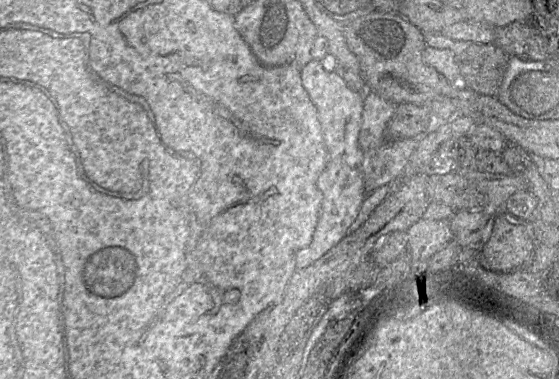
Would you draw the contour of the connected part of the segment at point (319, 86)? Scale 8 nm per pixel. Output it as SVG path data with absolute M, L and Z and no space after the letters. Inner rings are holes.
M331 58L321 61L312 59L301 68L301 80L318 112L327 150L327 164L318 179L318 187L323 194L318 223L310 245L296 254L296 269L313 264L346 236L367 195L361 172L363 152L358 142L366 96L348 87L335 72Z

